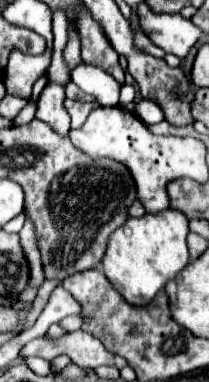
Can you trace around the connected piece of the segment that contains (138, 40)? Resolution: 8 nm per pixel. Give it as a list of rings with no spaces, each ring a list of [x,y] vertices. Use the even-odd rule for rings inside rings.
[[[131,25],[131,31],[133,31],[133,45],[135,45],[135,49],[139,49],[139,51],[145,51],[145,53],[149,53],[149,55],[155,55],[155,57],[163,57],[163,53],[161,53],[161,49],[159,47],[153,47],[151,45],[151,41],[143,35],[143,33],[139,33],[133,25]]]

